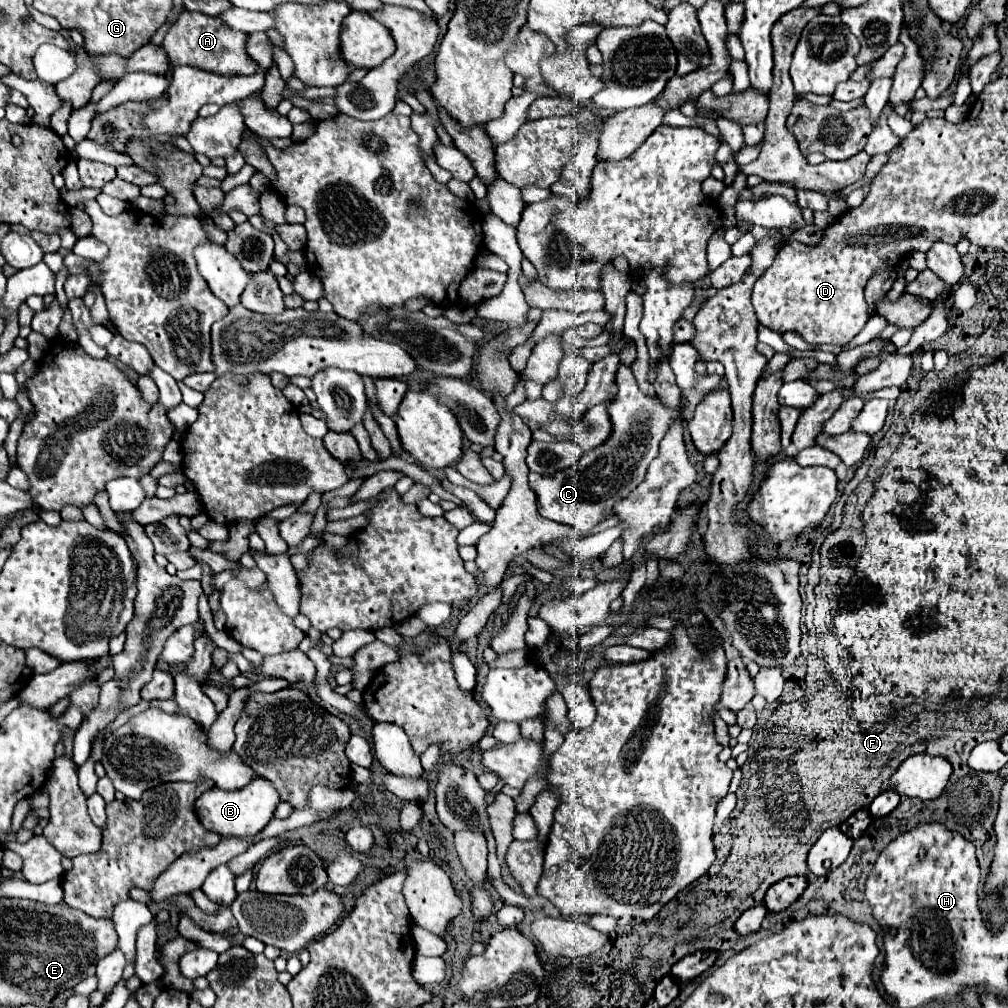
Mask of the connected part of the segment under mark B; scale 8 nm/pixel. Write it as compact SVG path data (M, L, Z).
M256 777L252 783L236 791L222 791L218 787L210 789L208 793L200 795L200 801L196 801L196 813L200 813L200 823L204 825L204 829L212 829L222 837L250 837L260 833L268 825L278 803L280 797L272 783L264 777Z

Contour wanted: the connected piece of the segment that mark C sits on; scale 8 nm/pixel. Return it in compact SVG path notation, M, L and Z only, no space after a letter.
M620 365L616 383L620 391L608 407L612 437L608 437L604 445L584 453L572 469L564 469L554 475L530 473L530 489L536 493L538 513L542 517L580 529L580 513L584 513L584 529L588 529L588 525L596 525L610 517L612 505L644 481L648 465L658 455L658 445L670 429L676 411L668 409L660 397L640 391L632 369L626 365Z

